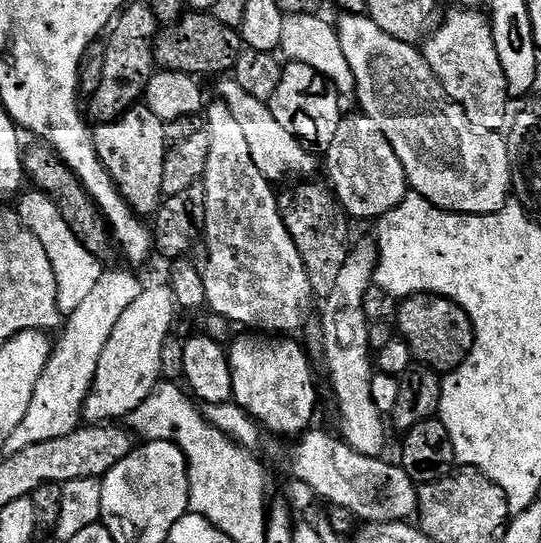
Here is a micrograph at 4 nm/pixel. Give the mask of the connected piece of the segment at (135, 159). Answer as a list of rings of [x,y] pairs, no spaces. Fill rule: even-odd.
[[[136,105],[114,119],[112,123],[96,126],[95,152],[105,165],[109,177],[121,197],[140,217],[154,216],[164,201],[165,157],[169,150],[168,124],[157,117],[146,105]]]

